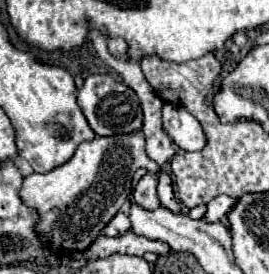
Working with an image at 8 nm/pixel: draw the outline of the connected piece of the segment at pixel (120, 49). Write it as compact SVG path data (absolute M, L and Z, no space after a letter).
M107 39L107 45L109 45L109 53L113 57L119 57L119 59L127 57L127 45L123 39Z

